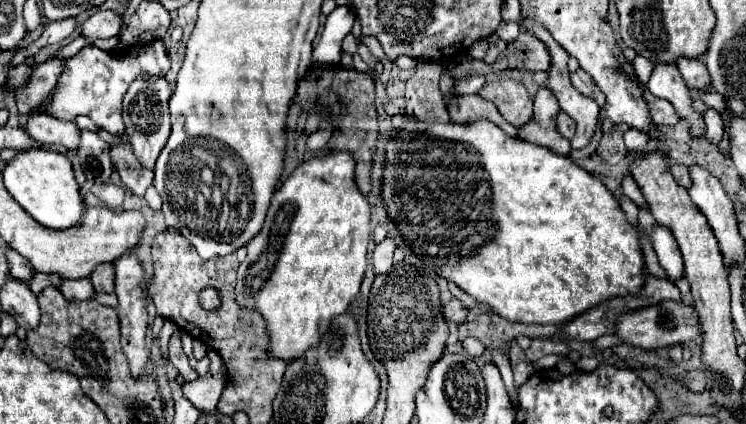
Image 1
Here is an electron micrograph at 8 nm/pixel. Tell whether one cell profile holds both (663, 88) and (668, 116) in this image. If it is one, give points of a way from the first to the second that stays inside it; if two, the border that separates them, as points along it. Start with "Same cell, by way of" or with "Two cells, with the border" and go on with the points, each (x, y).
Two cells, with the border (646, 87), (653, 96), (671, 102), (680, 119)

